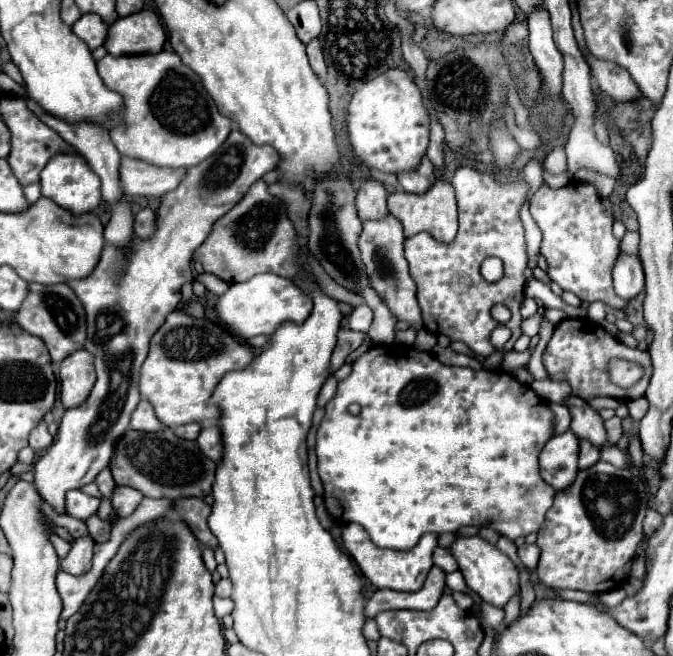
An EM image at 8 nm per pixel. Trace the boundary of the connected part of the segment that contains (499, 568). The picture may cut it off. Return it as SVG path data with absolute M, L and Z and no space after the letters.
M476 535L476 537L458 537L450 549L458 561L460 573L466 579L466 585L474 593L478 593L482 601L488 601L490 605L498 605L502 609L514 595L520 593L520 573L516 565L504 553L500 553L494 545L486 543Z

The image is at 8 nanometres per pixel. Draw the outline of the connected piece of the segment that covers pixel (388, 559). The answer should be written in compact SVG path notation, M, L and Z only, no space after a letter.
M346 523L342 527L342 541L344 541L344 549L352 555L354 563L360 567L362 575L378 589L396 589L396 591L416 591L424 585L426 577L428 577L428 569L434 565L432 563L432 551L438 545L438 535L434 533L426 533L418 545L414 549L408 551L396 551L396 549L380 549L378 545L372 543L372 539L368 539L368 533L364 529L360 529L360 525L356 523Z

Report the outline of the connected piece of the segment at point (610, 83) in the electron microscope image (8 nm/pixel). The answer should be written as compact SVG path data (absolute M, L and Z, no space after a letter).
M586 55L586 63L590 67L590 75L598 81L600 89L616 101L634 101L640 97L636 83L630 79L628 71L624 71L616 63L600 61L598 57Z

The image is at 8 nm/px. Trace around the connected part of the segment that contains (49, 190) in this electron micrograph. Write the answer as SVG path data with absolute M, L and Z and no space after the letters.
M64 151L56 153L40 173L40 189L42 189L42 197L52 199L56 205L72 211L74 215L88 213L96 209L102 201L100 177L96 177L96 173L88 167L88 163L76 153L64 153Z

